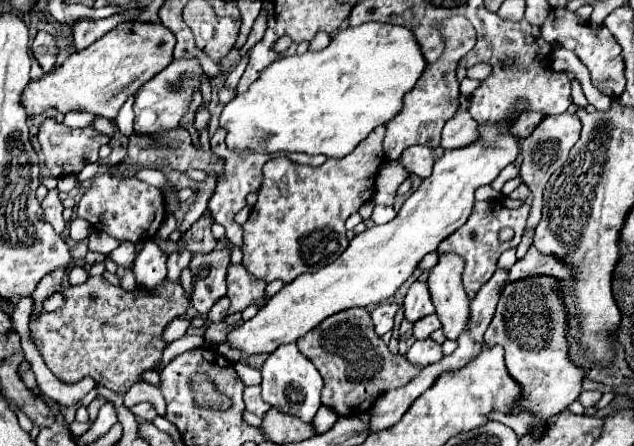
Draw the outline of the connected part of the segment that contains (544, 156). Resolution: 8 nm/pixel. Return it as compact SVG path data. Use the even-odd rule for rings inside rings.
M562 113L562 115L548 115L530 137L526 137L522 141L522 169L520 169L520 177L522 181L528 185L528 189L532 191L532 207L530 207L530 215L528 215L528 227L526 229L534 229L540 223L540 213L542 213L542 191L546 181L550 179L550 175L562 167L568 159L568 153L572 149L572 145L578 141L580 135L580 119L576 115L570 113Z

